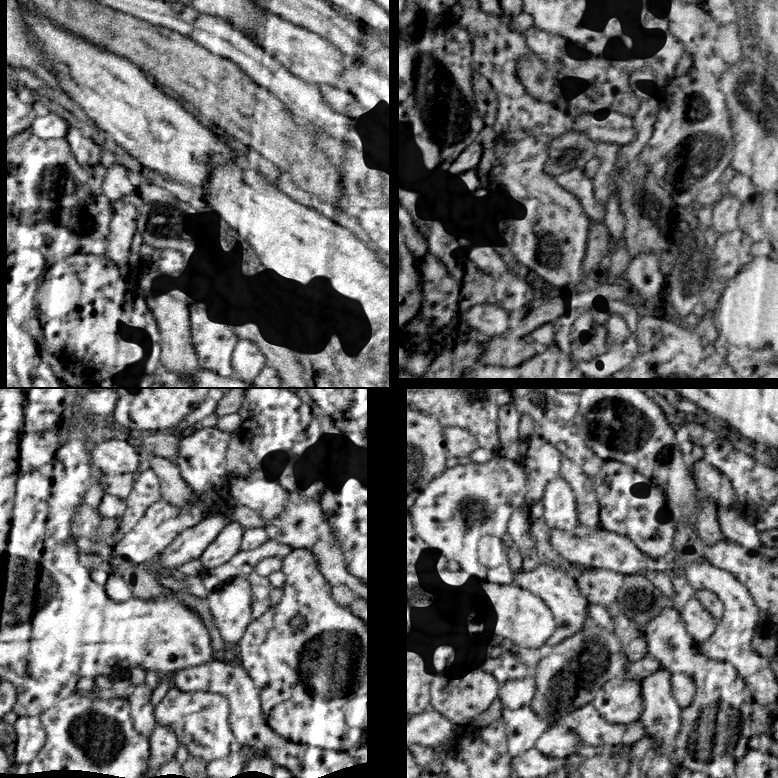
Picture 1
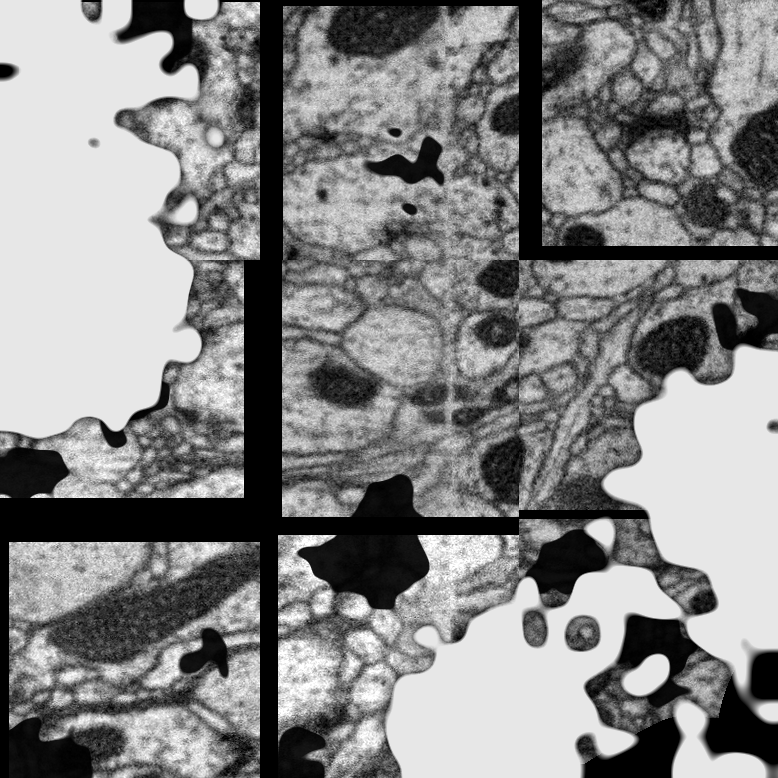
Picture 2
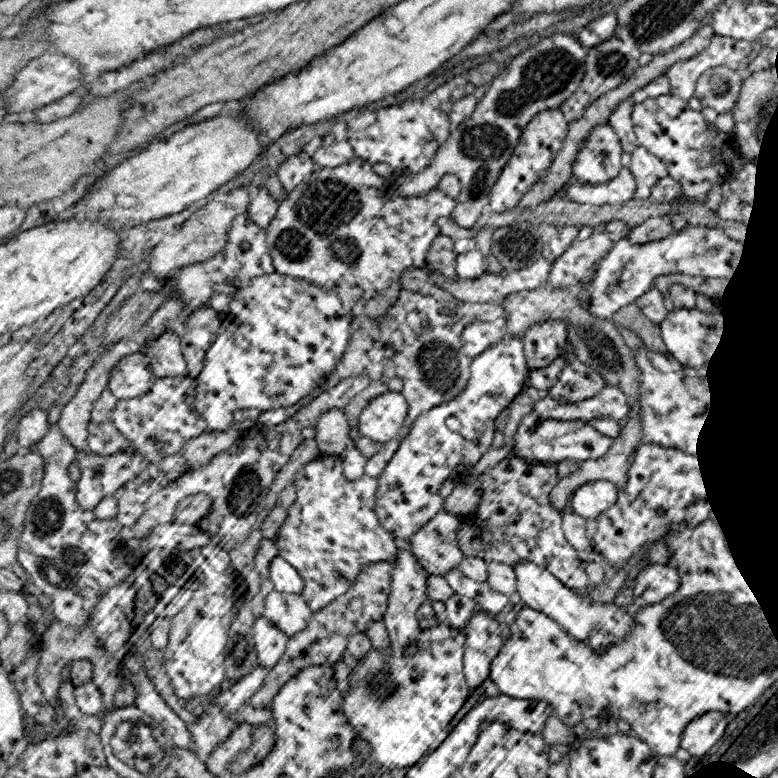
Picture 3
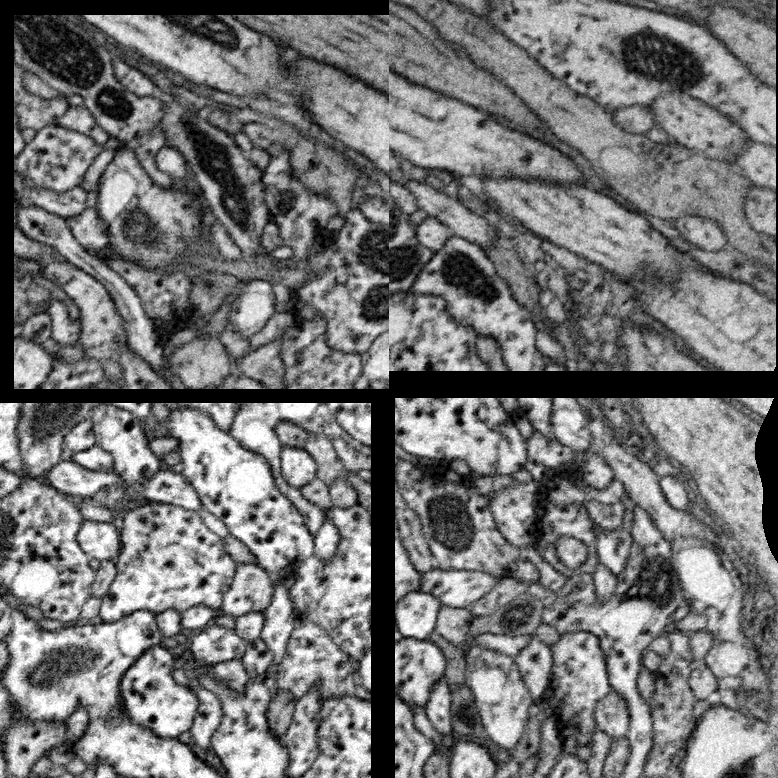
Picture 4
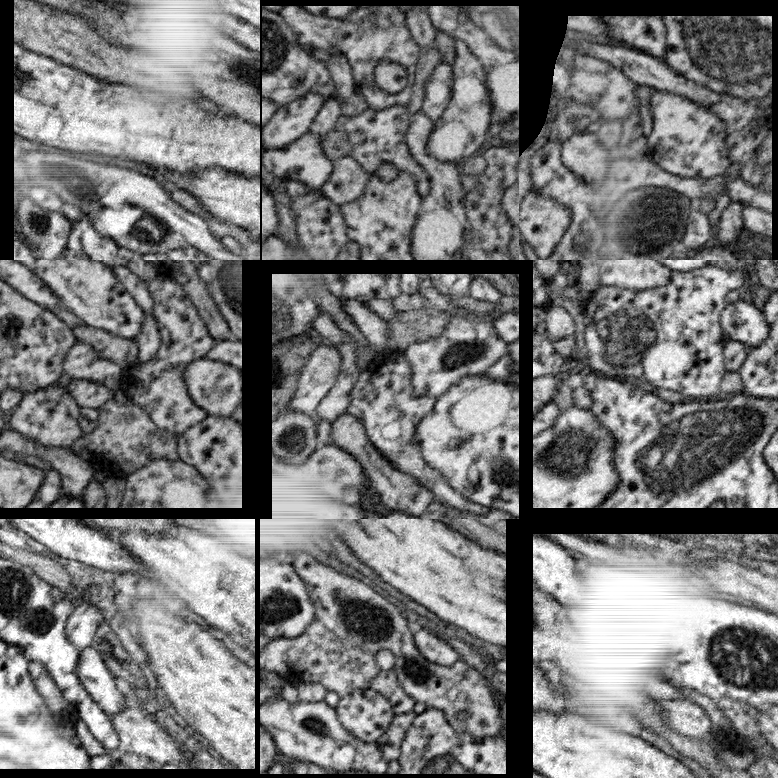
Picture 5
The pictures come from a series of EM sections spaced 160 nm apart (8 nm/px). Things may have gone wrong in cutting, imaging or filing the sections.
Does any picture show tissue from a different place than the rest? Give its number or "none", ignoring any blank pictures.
2

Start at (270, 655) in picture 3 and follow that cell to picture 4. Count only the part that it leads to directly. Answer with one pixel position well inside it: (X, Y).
(436, 707)

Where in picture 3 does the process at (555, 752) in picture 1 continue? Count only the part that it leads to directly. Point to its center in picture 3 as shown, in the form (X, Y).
(579, 383)

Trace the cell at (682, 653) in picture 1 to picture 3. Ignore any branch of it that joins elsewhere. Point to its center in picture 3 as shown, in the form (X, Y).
(419, 341)

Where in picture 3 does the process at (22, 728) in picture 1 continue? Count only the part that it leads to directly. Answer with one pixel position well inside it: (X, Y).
(669, 771)

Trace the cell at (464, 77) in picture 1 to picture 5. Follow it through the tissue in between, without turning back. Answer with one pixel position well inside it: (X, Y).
(157, 387)

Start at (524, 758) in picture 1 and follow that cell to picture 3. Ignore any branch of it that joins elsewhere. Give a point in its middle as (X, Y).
(613, 402)

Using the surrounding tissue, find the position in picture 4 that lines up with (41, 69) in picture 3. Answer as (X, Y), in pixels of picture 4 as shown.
(663, 92)

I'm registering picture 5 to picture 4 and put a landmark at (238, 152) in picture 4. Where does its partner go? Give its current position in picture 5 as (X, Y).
(45, 196)

